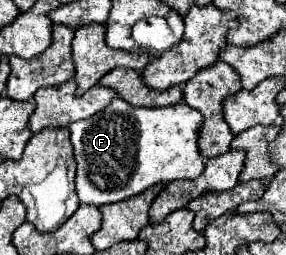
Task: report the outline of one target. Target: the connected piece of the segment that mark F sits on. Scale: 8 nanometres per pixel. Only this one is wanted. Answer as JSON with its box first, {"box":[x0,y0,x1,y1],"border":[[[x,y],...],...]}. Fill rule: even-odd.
{"box":[68,98,204,206],"border":[[[114,98],[110,106],[94,114],[92,118],[72,122],[68,128],[72,132],[72,146],[74,146],[74,156],[78,162],[76,170],[76,192],[82,204],[94,204],[94,206],[104,206],[104,204],[114,204],[122,202],[130,196],[142,194],[146,188],[158,184],[158,182],[172,182],[176,176],[200,176],[204,172],[204,158],[198,150],[198,130],[202,126],[202,114],[194,108],[190,108],[184,102],[178,102],[174,106],[166,108],[138,108],[122,98]]]}

